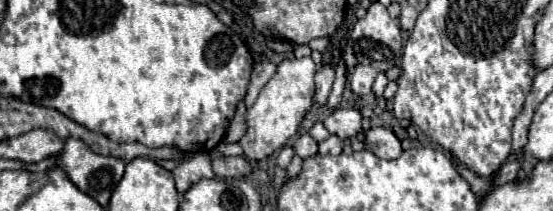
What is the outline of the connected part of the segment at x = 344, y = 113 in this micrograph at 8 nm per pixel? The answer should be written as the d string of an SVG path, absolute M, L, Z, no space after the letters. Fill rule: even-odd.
M337 107L333 113L323 121L325 129L341 139L349 139L361 131L361 113L359 109L343 109Z

